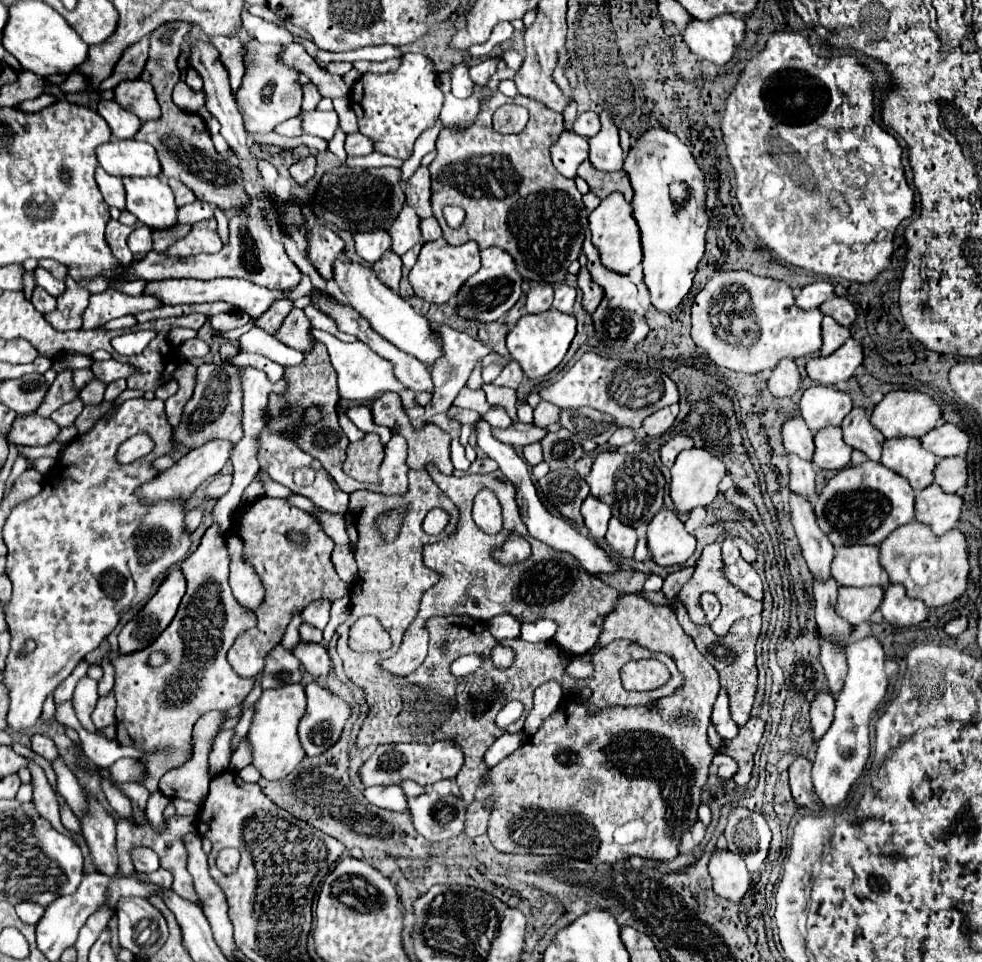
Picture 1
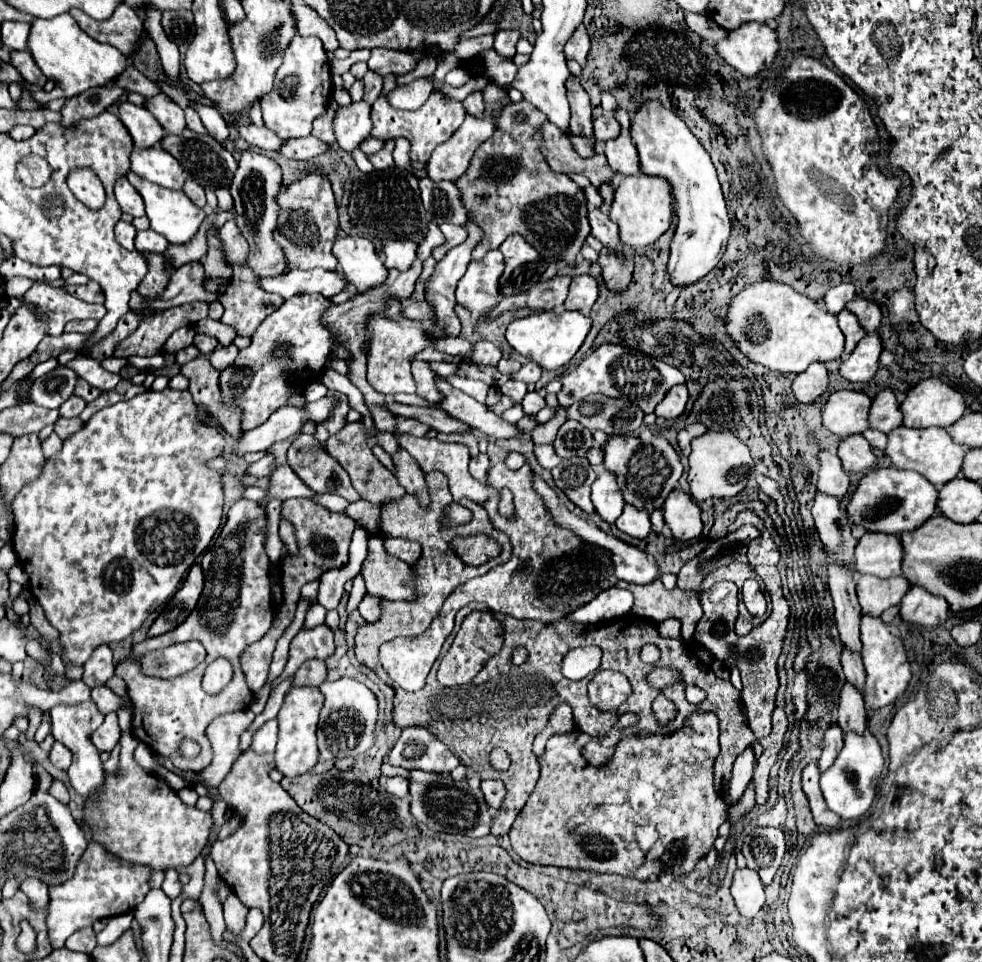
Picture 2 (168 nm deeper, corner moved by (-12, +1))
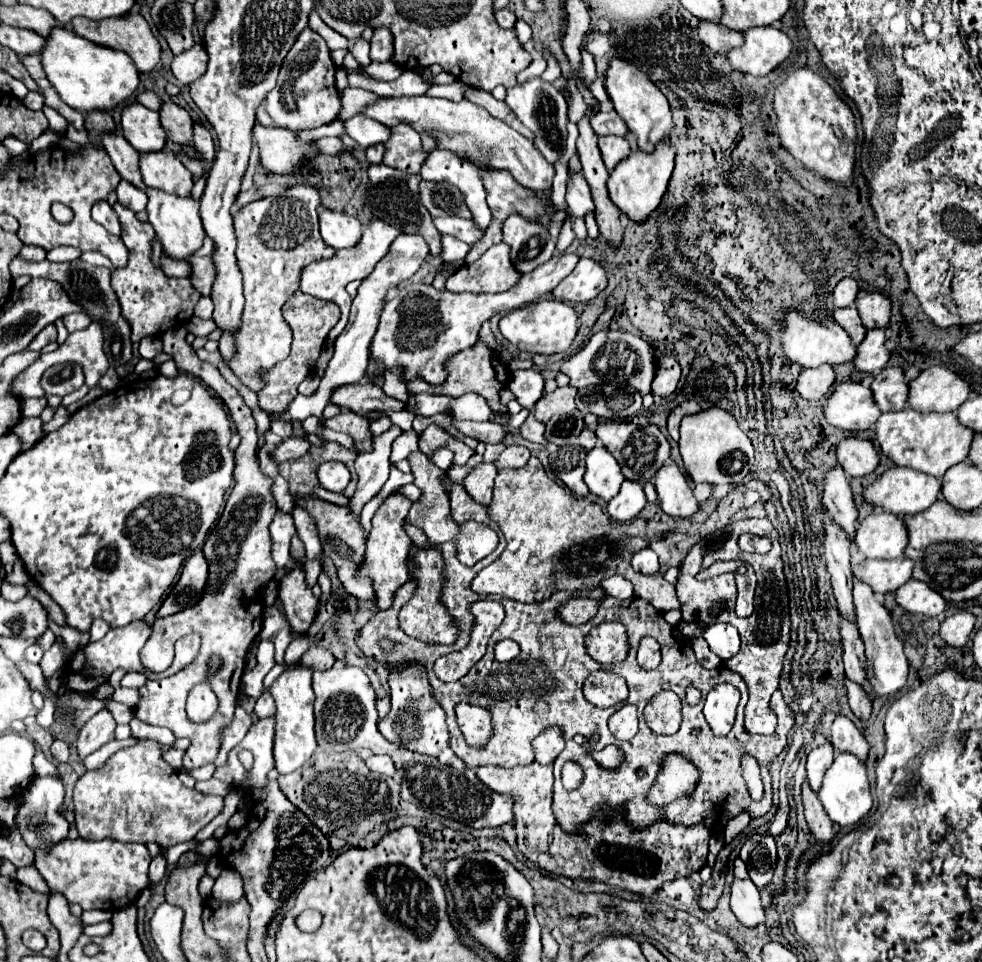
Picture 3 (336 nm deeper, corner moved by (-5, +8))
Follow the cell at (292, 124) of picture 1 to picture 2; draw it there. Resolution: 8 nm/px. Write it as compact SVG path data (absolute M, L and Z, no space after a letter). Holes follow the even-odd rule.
M327 109L321 117L317 117L313 121L313 131L311 133L317 135L325 143L336 141L336 137L333 137L333 131L331 131L331 119L333 119L333 109Z

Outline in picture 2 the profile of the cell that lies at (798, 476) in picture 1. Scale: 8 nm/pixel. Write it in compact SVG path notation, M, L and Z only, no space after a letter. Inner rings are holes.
M817 493L811 511L813 511L817 533L825 545L825 551L851 567L857 541L851 533L847 513L841 511L839 499L825 493Z

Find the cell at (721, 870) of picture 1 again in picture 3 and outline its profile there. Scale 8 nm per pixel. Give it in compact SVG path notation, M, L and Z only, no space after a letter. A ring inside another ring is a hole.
M734 880L732 882L730 908L736 914L736 918L748 928L760 926L766 920L764 908L760 904L758 888L752 880Z

